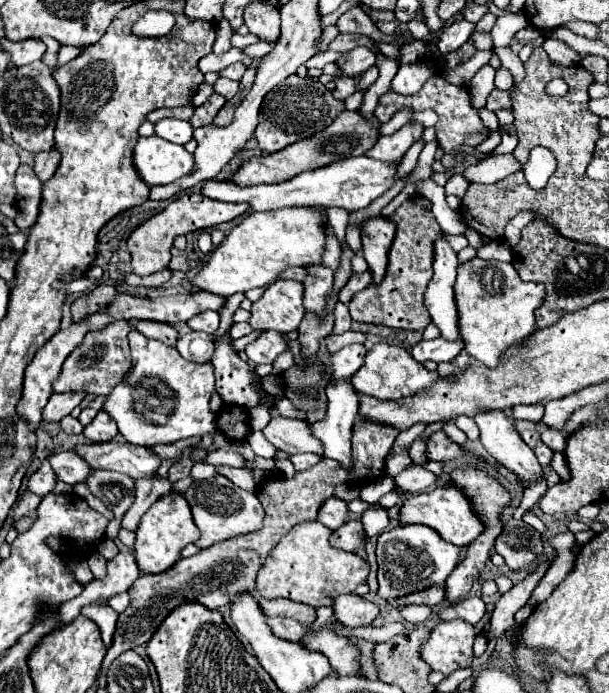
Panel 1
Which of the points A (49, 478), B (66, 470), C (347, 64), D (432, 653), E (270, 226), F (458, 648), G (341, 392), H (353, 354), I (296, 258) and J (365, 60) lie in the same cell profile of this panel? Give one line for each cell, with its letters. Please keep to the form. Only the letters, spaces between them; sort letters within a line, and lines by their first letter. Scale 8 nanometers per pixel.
A
B
C J
D F
E I
G
H

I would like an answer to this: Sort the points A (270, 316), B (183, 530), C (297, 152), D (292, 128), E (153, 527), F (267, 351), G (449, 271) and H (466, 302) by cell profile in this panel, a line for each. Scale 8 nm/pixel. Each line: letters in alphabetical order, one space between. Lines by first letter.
A
B E
C
D
F
G
H

